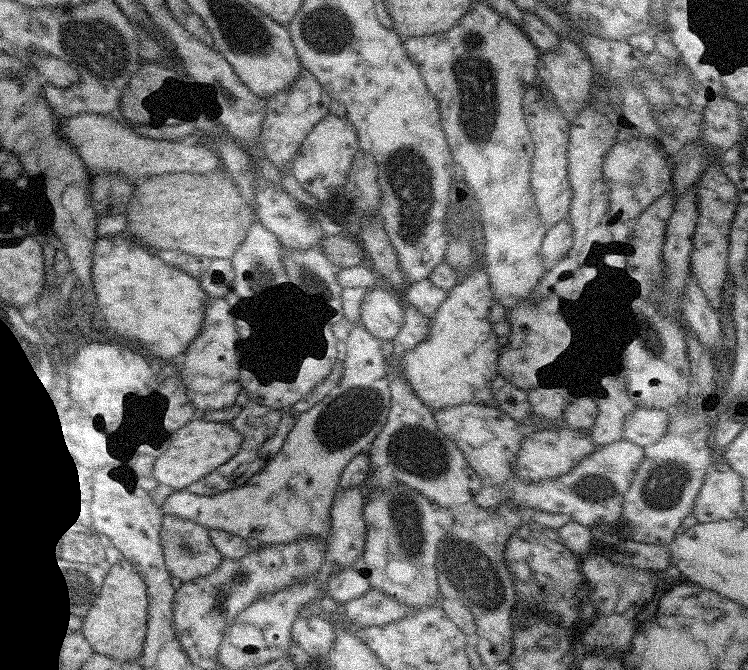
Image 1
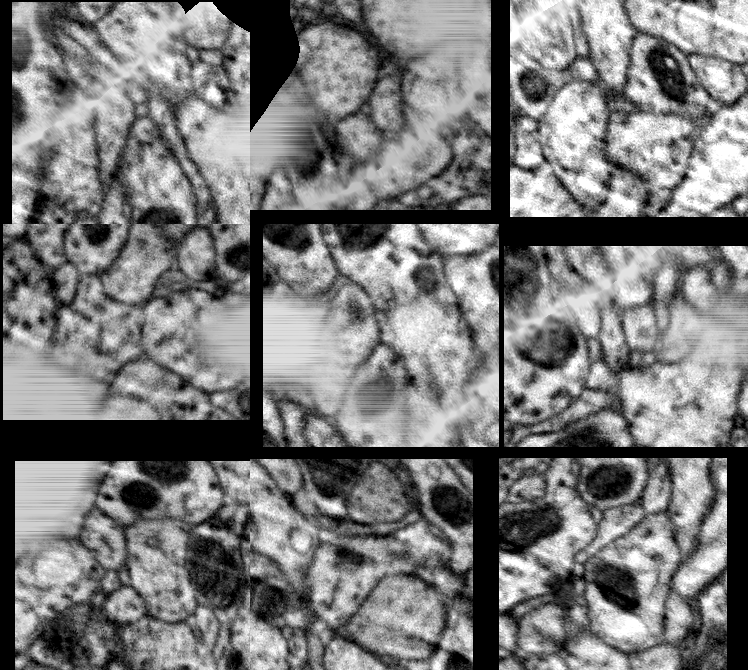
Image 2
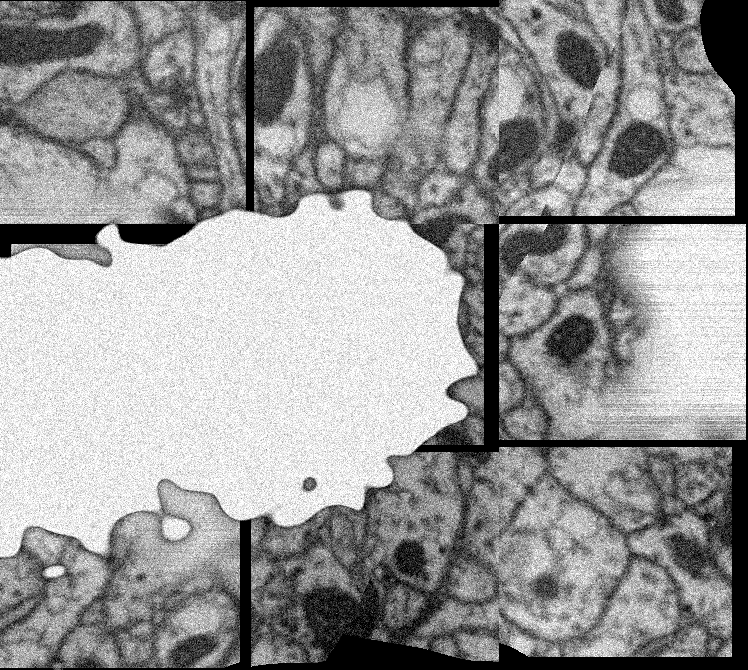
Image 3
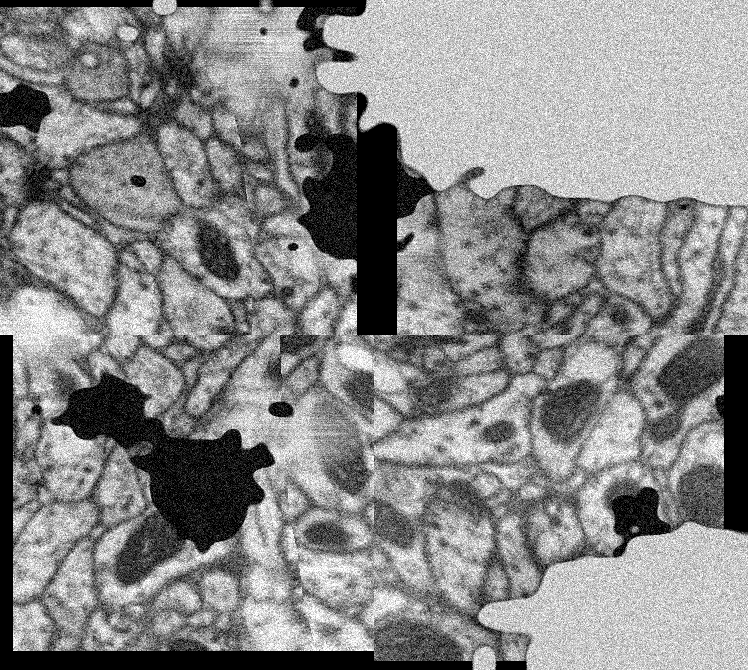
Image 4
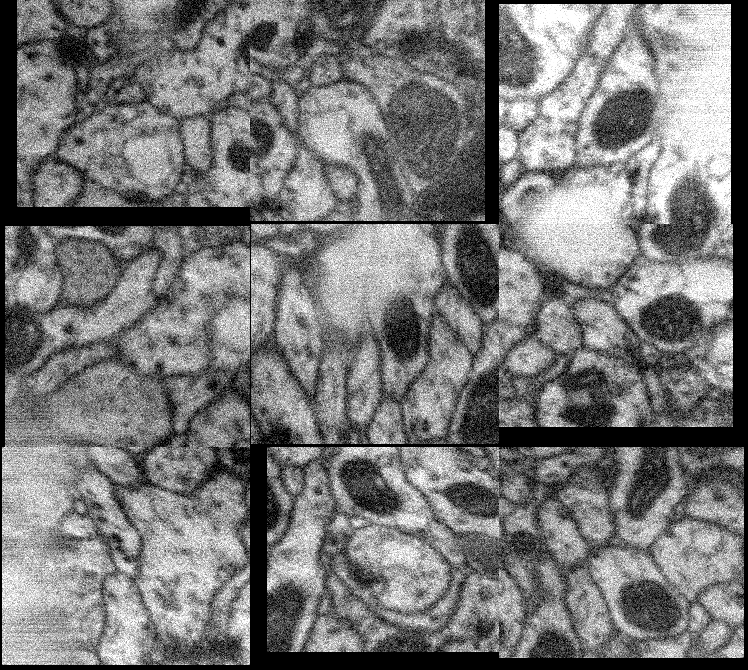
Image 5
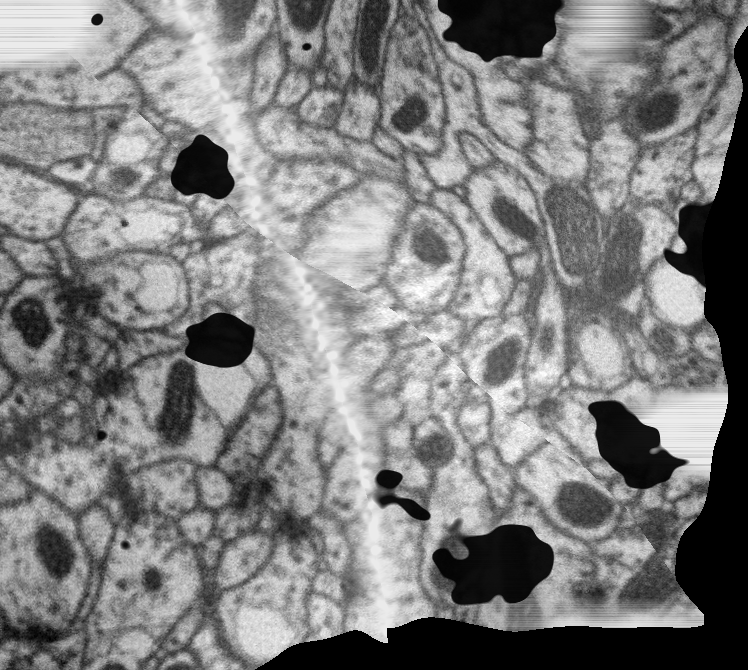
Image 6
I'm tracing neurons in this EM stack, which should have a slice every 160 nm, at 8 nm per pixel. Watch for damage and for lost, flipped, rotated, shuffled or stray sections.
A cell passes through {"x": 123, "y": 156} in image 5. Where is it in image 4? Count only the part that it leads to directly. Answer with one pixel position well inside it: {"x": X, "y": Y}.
{"x": 119, "y": 494}

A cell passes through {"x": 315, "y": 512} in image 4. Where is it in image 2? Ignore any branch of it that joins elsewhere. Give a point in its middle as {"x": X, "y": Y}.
{"x": 124, "y": 606}

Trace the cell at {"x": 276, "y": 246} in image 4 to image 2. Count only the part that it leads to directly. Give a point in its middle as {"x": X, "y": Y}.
{"x": 639, "y": 326}

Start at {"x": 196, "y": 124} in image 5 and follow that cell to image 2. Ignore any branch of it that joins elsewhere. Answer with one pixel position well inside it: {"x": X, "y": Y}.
{"x": 723, "y": 82}

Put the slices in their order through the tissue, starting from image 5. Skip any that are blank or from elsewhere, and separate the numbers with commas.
5, 6, 3, 2, 1, 4

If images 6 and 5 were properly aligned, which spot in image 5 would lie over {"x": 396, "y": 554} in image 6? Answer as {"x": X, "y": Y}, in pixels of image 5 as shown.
{"x": 709, "y": 222}

